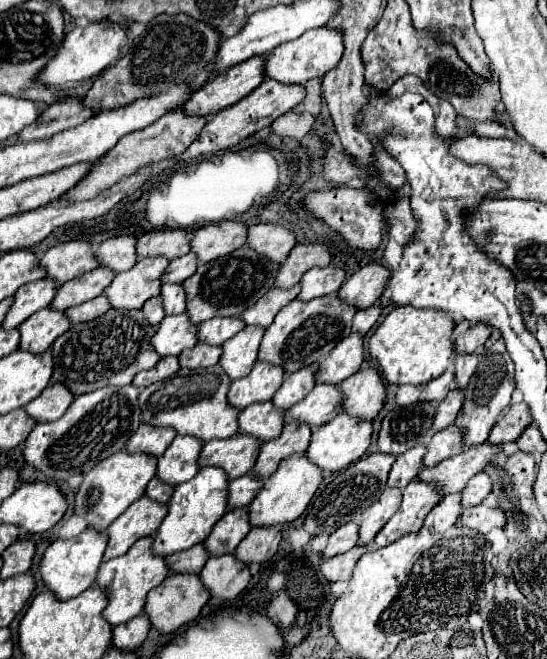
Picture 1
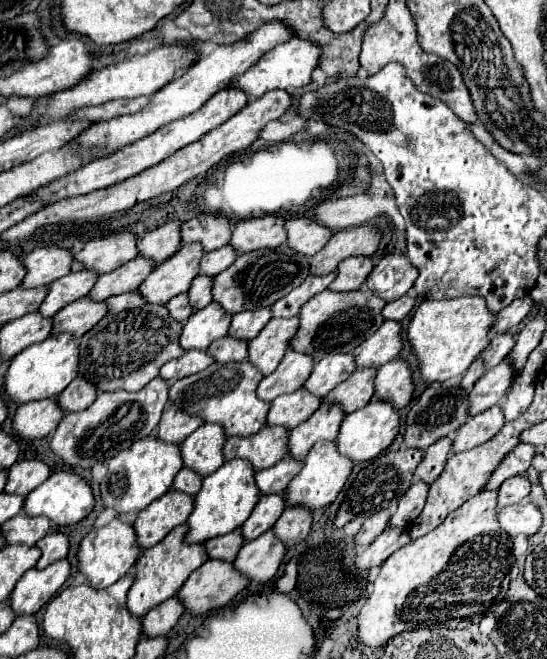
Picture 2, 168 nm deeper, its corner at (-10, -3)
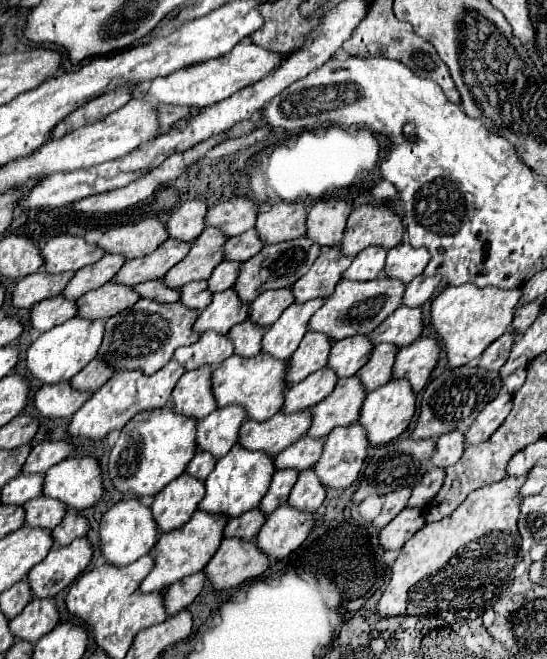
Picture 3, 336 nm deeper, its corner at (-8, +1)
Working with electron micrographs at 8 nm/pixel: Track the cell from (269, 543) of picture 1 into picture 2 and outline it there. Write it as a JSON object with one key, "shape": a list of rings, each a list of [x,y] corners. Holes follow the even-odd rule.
{"shape":[[[285,508],[281,518],[275,522],[275,536],[287,546],[295,546],[301,542],[311,528],[311,512],[305,508]]]}

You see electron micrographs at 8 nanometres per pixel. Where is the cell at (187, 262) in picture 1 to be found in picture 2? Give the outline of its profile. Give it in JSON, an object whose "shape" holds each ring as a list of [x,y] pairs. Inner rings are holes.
{"shape":[[[223,246],[219,250],[207,252],[203,254],[201,262],[199,262],[199,274],[207,274],[207,276],[217,276],[219,272],[223,272],[227,266],[233,264],[235,260],[235,252],[231,252],[229,246]]]}

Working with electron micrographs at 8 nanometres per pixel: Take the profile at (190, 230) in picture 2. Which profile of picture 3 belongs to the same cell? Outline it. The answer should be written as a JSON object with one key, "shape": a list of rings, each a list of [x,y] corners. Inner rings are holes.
{"shape":[[[237,196],[221,202],[207,212],[207,226],[221,228],[229,238],[239,236],[255,226],[259,204],[251,196]]]}

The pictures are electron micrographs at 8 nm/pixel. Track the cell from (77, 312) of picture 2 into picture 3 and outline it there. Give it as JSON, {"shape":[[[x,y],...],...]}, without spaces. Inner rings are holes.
{"shape":[[[107,282],[105,286],[87,292],[77,300],[79,306],[79,316],[99,320],[99,318],[111,318],[119,314],[125,308],[131,308],[141,296],[131,286],[117,284],[117,282]]]}

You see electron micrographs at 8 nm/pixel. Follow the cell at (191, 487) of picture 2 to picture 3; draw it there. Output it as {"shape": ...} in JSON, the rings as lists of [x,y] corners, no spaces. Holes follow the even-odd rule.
{"shape":[[[197,452],[195,454],[195,458],[189,462],[189,466],[187,466],[187,474],[191,474],[191,476],[197,476],[199,480],[205,480],[209,474],[211,474],[211,470],[215,468],[215,464],[217,464],[217,460],[209,454],[209,452]]]}

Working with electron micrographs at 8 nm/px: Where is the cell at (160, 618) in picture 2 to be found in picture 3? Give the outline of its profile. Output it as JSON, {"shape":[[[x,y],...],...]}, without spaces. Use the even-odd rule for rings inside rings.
{"shape":[[[197,572],[197,574],[185,576],[185,578],[177,580],[175,584],[171,584],[169,590],[167,590],[167,598],[165,598],[167,614],[171,616],[171,614],[177,614],[177,610],[187,608],[199,596],[205,582],[207,582],[205,574]]]}

